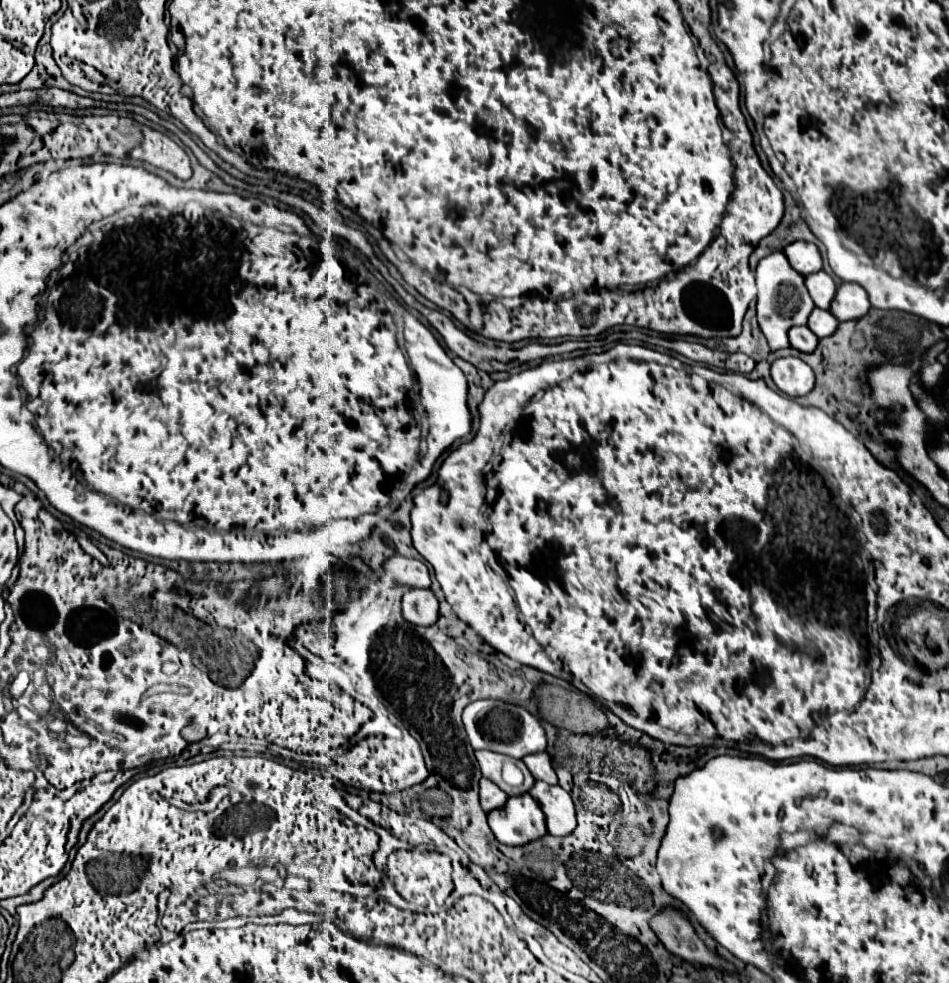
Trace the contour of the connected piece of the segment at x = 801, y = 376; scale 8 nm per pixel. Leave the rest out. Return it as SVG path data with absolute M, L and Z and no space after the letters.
M795 356L777 358L771 364L771 378L787 396L805 396L815 386L815 374L811 366Z

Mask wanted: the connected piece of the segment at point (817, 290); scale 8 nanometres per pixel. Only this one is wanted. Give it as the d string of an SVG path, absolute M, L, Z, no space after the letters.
M821 270L821 272L809 274L805 278L805 282L807 282L807 290L809 290L815 306L823 308L823 310L829 310L829 304L831 304L833 296L835 296L835 290L837 290L833 278L827 272Z

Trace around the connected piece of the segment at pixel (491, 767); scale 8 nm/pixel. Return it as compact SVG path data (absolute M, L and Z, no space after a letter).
M479 750L475 752L477 756L477 762L481 766L481 772L487 780L491 780L493 784L497 784L503 792L507 792L509 796L519 796L519 794L525 794L531 790L531 786L535 784L535 778L531 776L531 772L525 768L525 784L519 786L519 788L513 788L513 786L507 786L503 780L501 780L501 766L503 762L507 760L507 756L503 754L497 754L497 752L491 752L491 750Z

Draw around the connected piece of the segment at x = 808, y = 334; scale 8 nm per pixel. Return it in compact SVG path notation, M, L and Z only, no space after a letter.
M795 326L789 330L789 342L791 342L791 348L799 352L813 352L817 348L819 338L807 326Z

